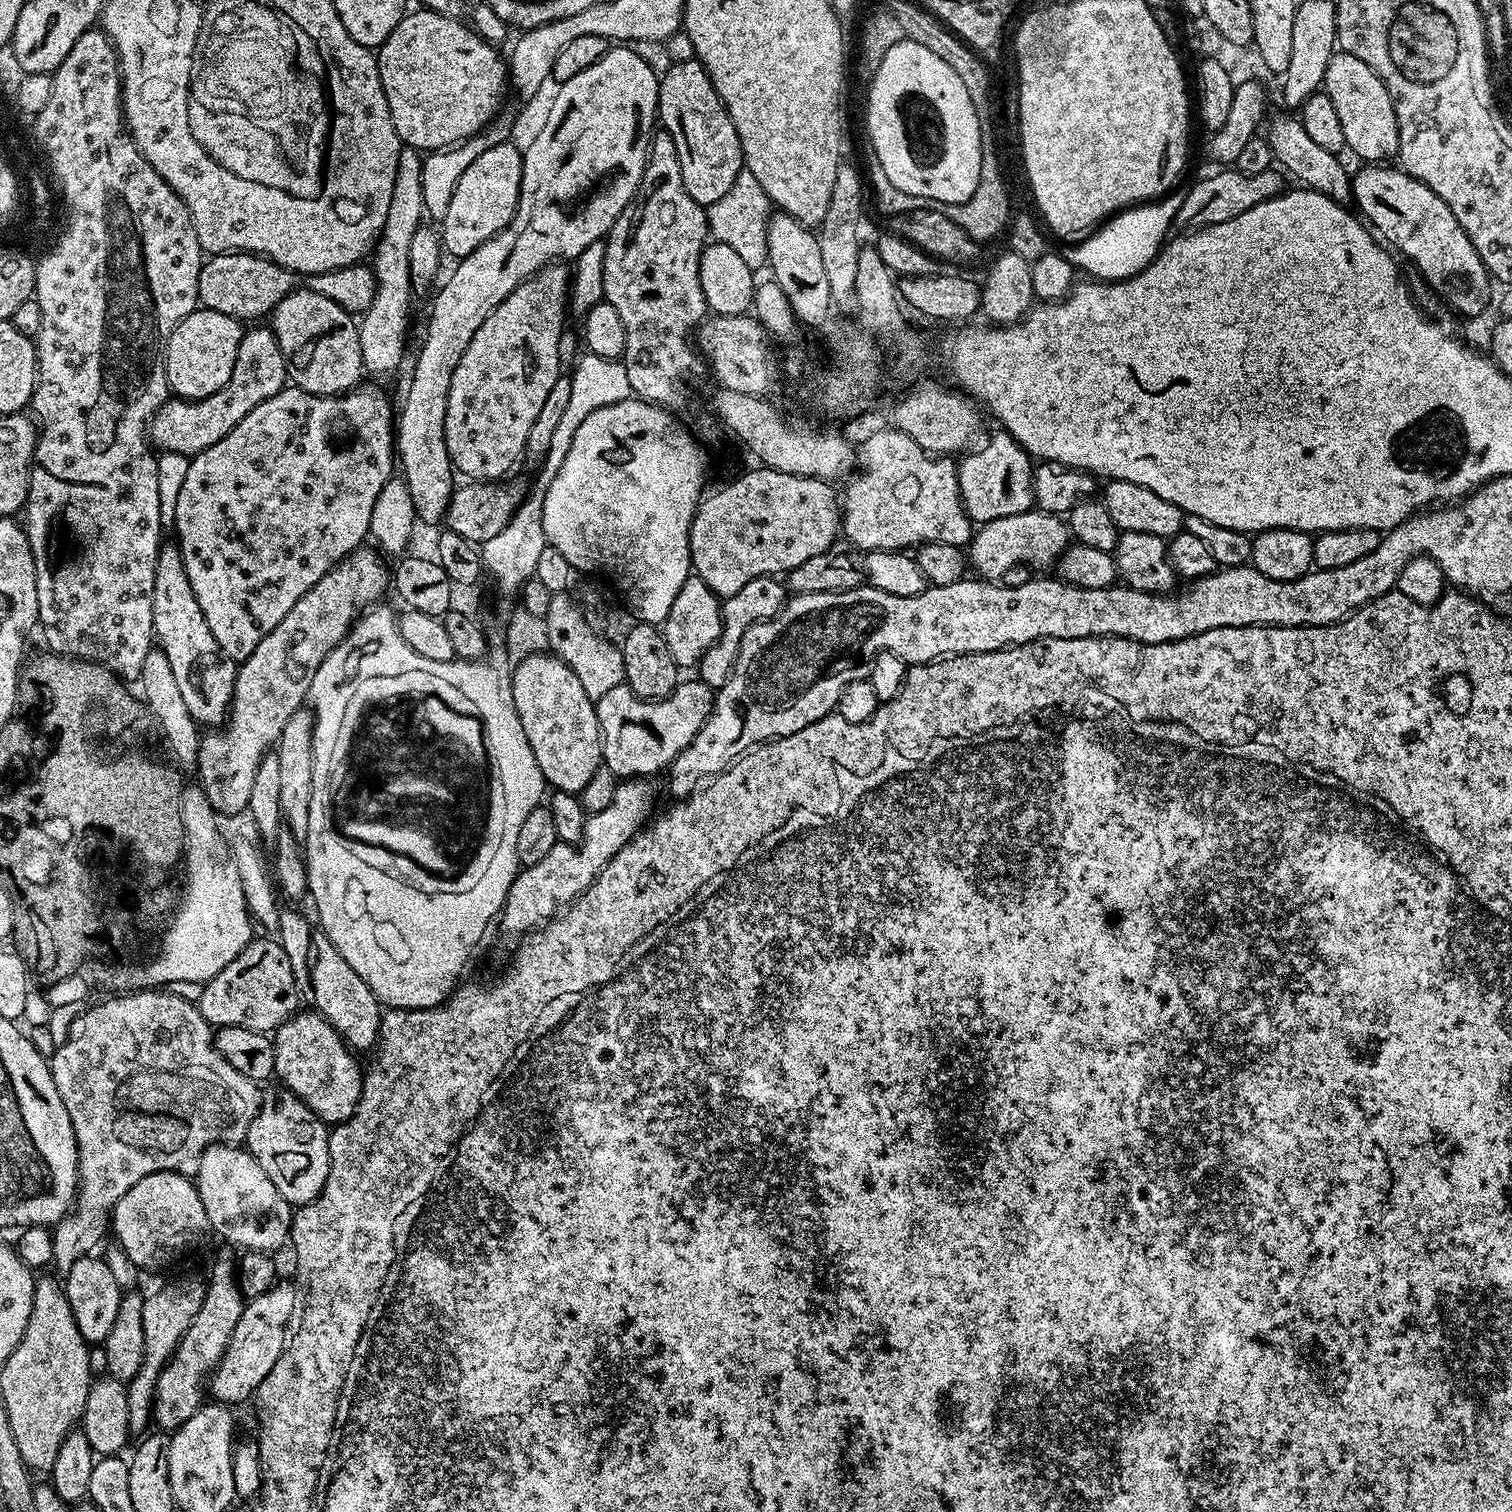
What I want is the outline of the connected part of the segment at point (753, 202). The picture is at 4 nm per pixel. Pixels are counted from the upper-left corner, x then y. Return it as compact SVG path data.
M748 169L740 171L730 190L717 202L707 205L706 214L709 235L717 243L733 247L752 271L767 265L766 229L772 216L772 203L754 174Z

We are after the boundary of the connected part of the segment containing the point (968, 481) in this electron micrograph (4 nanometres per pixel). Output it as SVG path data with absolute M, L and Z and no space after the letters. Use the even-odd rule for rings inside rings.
M996 430L988 444L973 447L959 457L956 473L960 498L969 520L983 522L994 518L1010 518L1010 514L1031 512L1034 508L1034 486L1032 485L1033 457L1017 444L1009 432Z

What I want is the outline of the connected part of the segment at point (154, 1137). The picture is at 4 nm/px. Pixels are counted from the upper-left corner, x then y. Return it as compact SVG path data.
M141 990L129 991L127 994L116 994L113 1000L104 1000L101 1004L85 1007L84 1012L70 1026L69 1038L64 1045L57 1047L50 1056L50 1067L54 1086L58 1086L58 1094L66 1106L66 1114L70 1114L70 1122L74 1126L76 1139L76 1170L78 1173L78 1191L71 1213L55 1225L52 1232L52 1264L55 1271L66 1274L78 1258L95 1253L101 1247L100 1239L110 1228L112 1209L135 1184L147 1180L150 1174L159 1172L180 1172L191 1177L198 1170L200 1159L212 1144L240 1146L248 1139L250 1122L256 1117L262 1099L261 1085L257 1081L236 1070L226 1058L219 1053L213 1043L213 1025L206 1022L203 1011L196 1008L184 996L175 996L172 990Z

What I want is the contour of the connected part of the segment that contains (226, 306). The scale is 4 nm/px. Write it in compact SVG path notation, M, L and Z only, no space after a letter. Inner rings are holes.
M220 250L217 256L203 261L198 274L198 301L203 307L230 314L241 322L256 322L259 316L267 317L298 286L297 273L267 260L254 252ZM252 320L252 321L248 321Z

